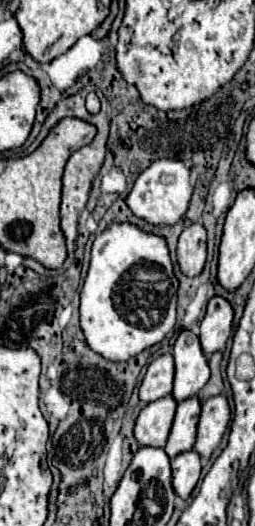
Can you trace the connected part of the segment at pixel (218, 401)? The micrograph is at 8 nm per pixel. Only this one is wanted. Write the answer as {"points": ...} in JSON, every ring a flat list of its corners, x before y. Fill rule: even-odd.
{"points":[[217,395,201,403,197,441,193,445,193,451,197,451,201,459,209,459,211,453,217,449,229,421,231,421,231,411,225,395]]}

